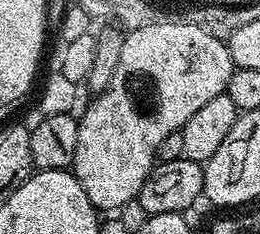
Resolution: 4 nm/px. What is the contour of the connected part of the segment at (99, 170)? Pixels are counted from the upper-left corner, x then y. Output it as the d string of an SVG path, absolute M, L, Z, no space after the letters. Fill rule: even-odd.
M144 23L140 28L127 30L125 37L120 62L116 64L116 73L112 73L108 89L93 96L94 100L78 119L76 133L72 170L84 193L88 193L88 201L92 201L94 208L102 213L117 212L125 203L138 198L144 181L156 166L164 137L181 131L184 121L188 121L196 109L212 101L212 97L223 94L235 68L229 46L194 23Z

